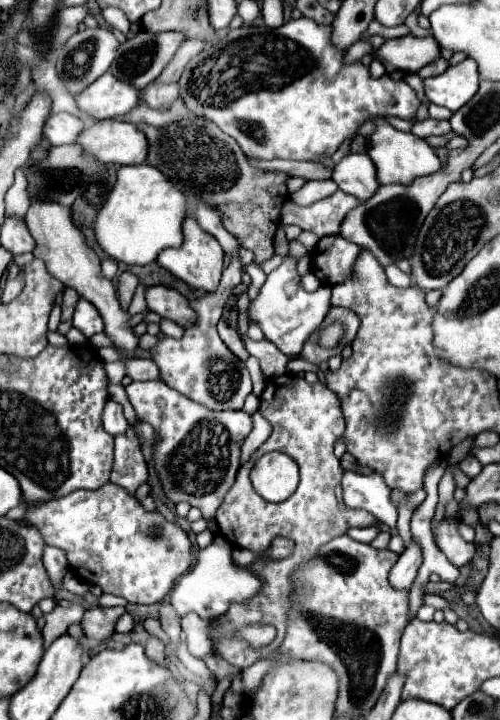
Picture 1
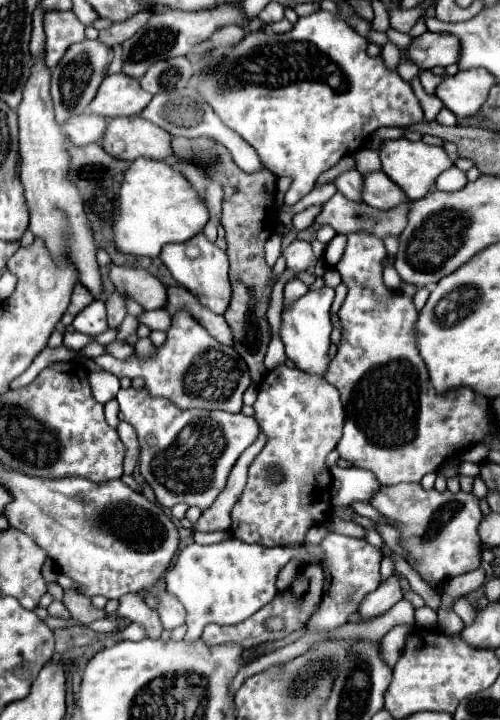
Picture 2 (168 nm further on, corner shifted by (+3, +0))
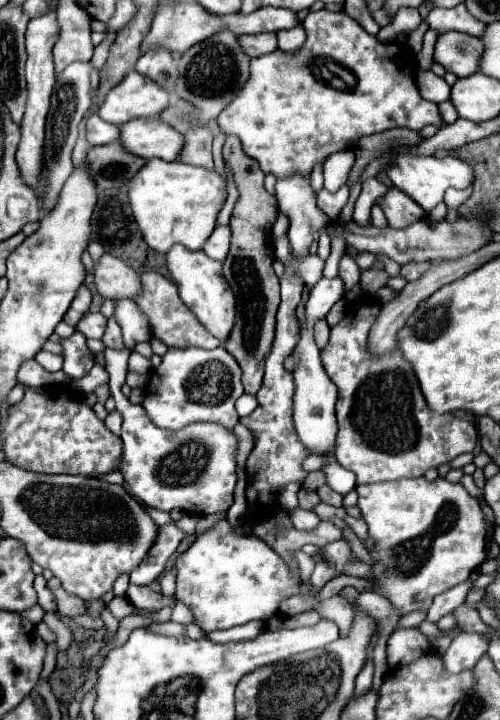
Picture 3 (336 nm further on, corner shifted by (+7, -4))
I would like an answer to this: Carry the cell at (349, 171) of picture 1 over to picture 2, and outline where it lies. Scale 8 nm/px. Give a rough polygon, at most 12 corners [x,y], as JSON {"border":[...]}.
{"border":[[384,172],[364,176],[364,202],[392,210],[410,200]]}

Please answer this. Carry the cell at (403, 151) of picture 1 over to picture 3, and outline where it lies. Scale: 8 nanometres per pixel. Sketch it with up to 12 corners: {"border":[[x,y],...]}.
{"border":[[398,154],[392,184],[430,212],[472,168],[454,156]]}

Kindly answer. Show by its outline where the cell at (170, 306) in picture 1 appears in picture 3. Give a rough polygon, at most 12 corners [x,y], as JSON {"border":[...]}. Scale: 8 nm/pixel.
{"border":[[104,254],[94,266],[102,298],[136,298],[140,274]]}

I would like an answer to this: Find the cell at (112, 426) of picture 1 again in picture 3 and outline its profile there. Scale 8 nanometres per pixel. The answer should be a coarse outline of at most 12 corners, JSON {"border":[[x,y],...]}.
{"border":[[80,332],[60,342],[64,374],[80,380],[94,366],[94,356]]}

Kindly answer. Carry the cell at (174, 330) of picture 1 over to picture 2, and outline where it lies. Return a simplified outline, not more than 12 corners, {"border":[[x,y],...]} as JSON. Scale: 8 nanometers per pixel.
{"border":[[166,310],[142,312],[138,322],[150,330],[168,330],[172,320]]}

